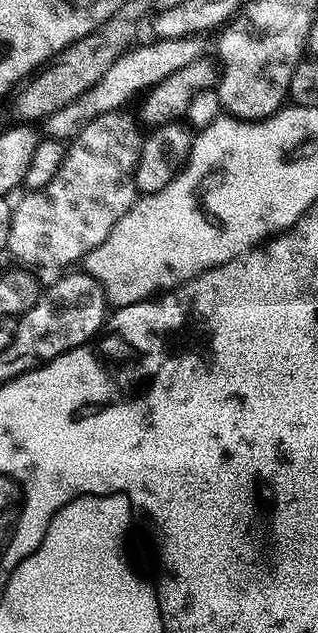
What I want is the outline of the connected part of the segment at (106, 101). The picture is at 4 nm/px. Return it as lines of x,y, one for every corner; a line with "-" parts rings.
199,35
179,39
155,39
150,41
151,43
144,42
133,47
119,57
109,67
109,72
105,73
105,76
86,90
81,97
48,115
43,125
47,129
46,134
60,141
76,138
84,127
96,122
95,119
101,115
125,106
133,97
138,94
139,97
175,71
204,58
207,52
205,52
205,43
202,39
204,38

